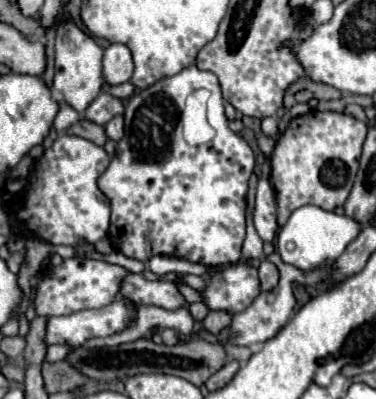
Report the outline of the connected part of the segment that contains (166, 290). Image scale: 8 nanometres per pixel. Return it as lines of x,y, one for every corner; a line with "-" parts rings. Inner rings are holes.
126,273
120,281
120,293
132,299
136,305
156,305
168,311
180,309
184,305
184,297
180,295
176,283
172,281
146,281
142,275

